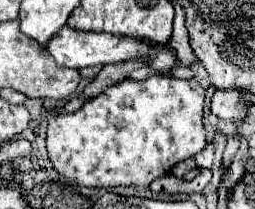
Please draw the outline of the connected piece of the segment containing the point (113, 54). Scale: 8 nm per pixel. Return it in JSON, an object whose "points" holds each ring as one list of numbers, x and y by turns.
{"points":[[67,25,53,35,53,41,49,41,47,51,55,57,55,61,63,67,91,67,91,65,107,65,107,63,117,63,117,61,129,61,135,57,147,57,149,67,153,67,157,73,165,73,175,65,175,57,165,49,157,45,147,45,141,39,131,39,131,37,119,37,119,35,109,35,109,33,85,33,85,31,75,31,69,29]]}

